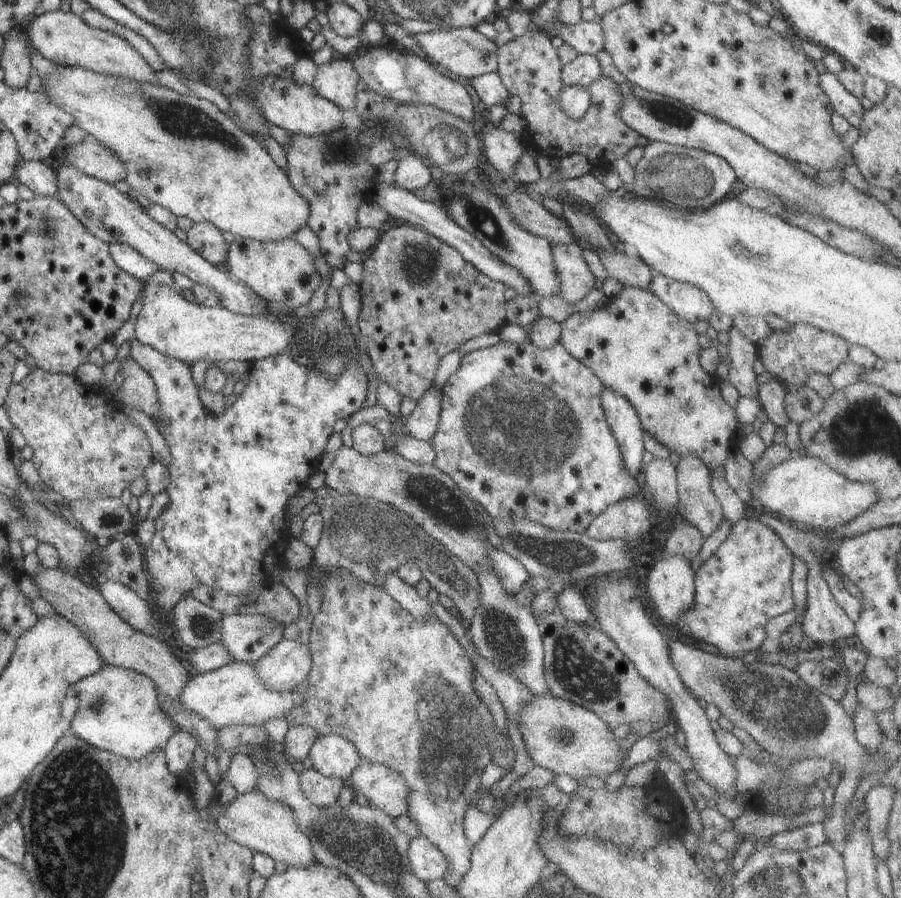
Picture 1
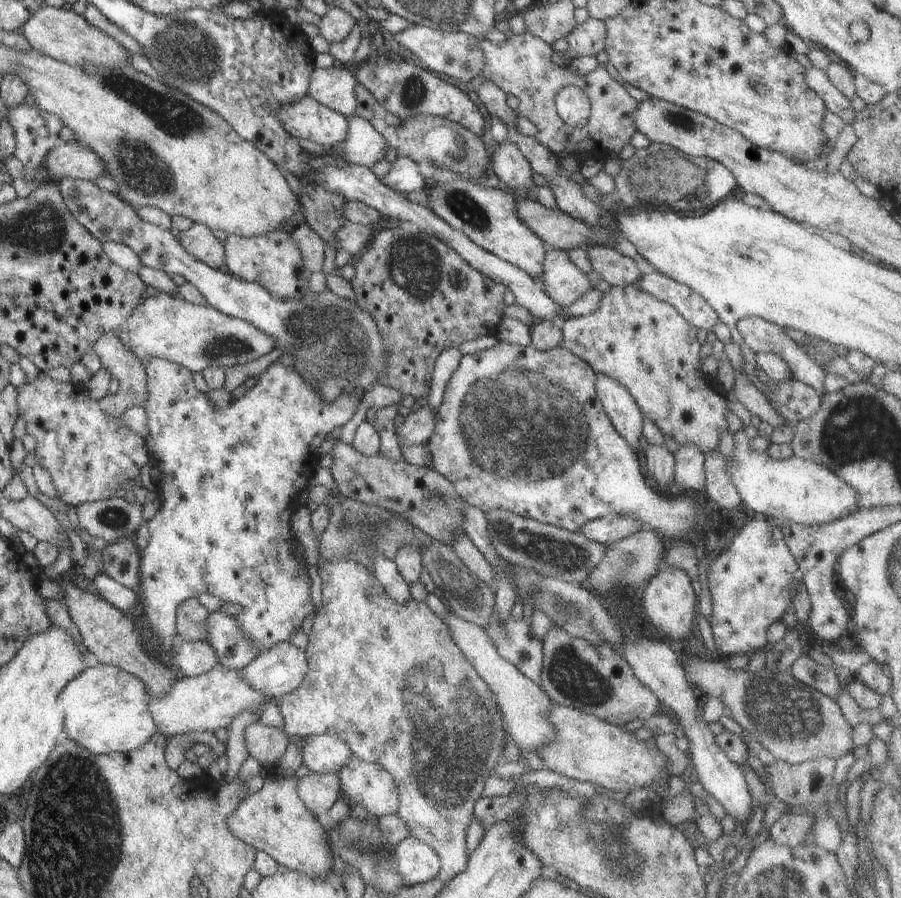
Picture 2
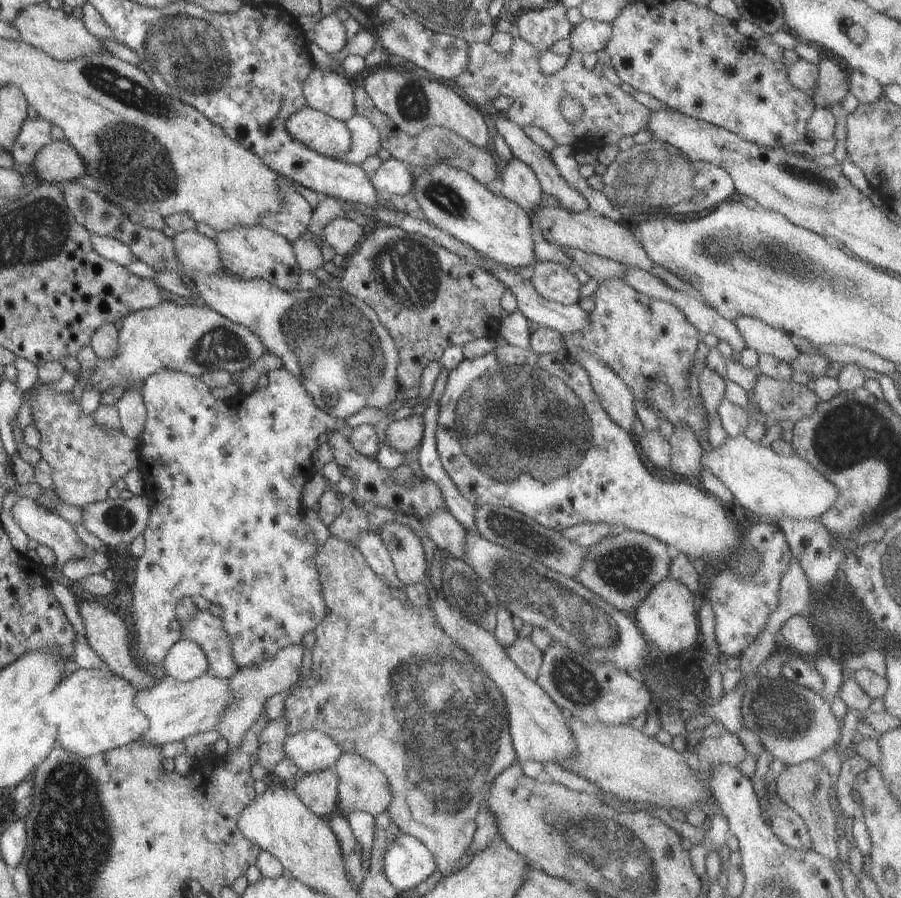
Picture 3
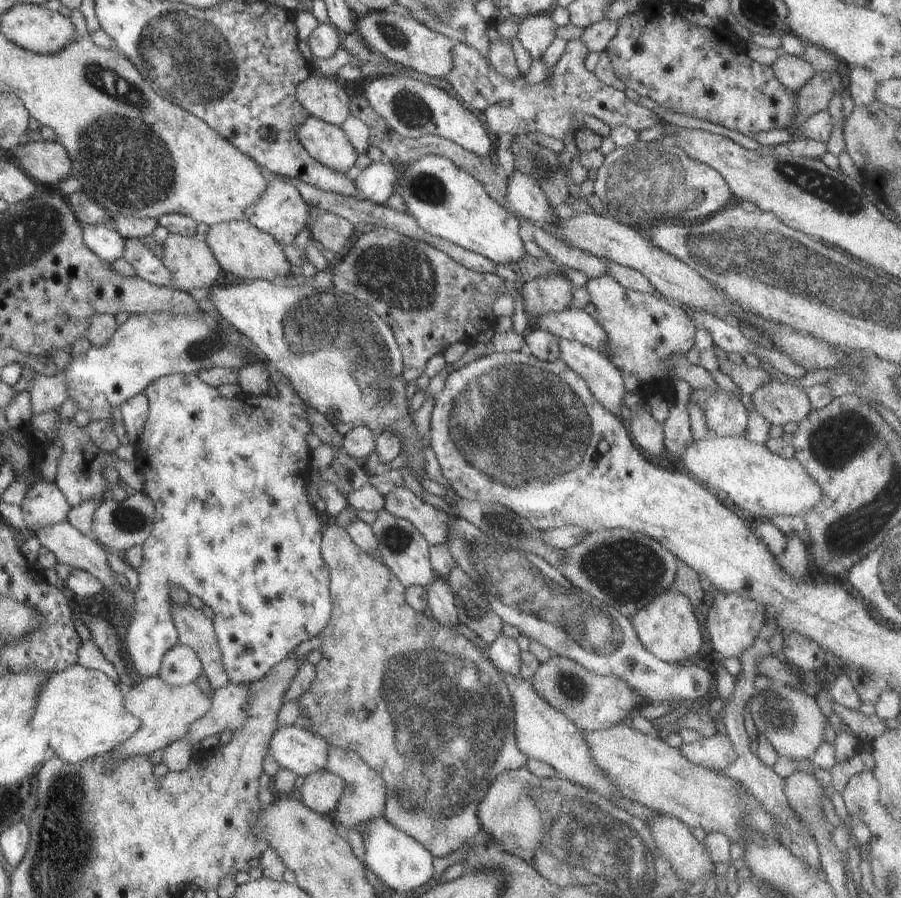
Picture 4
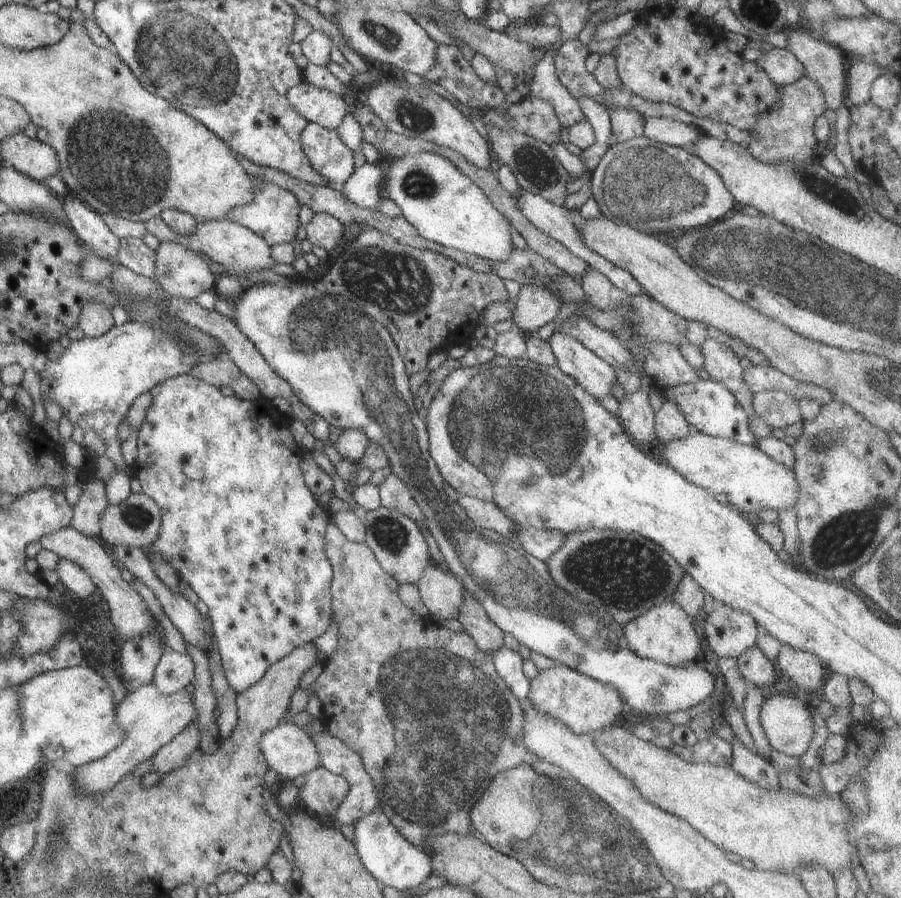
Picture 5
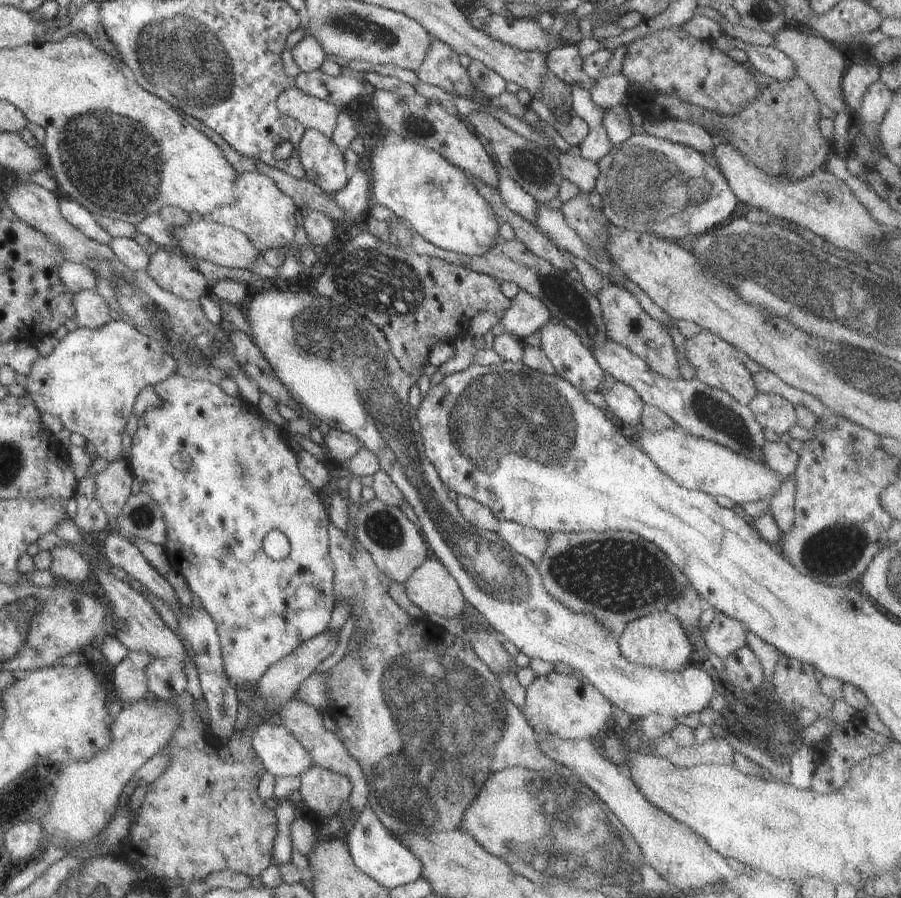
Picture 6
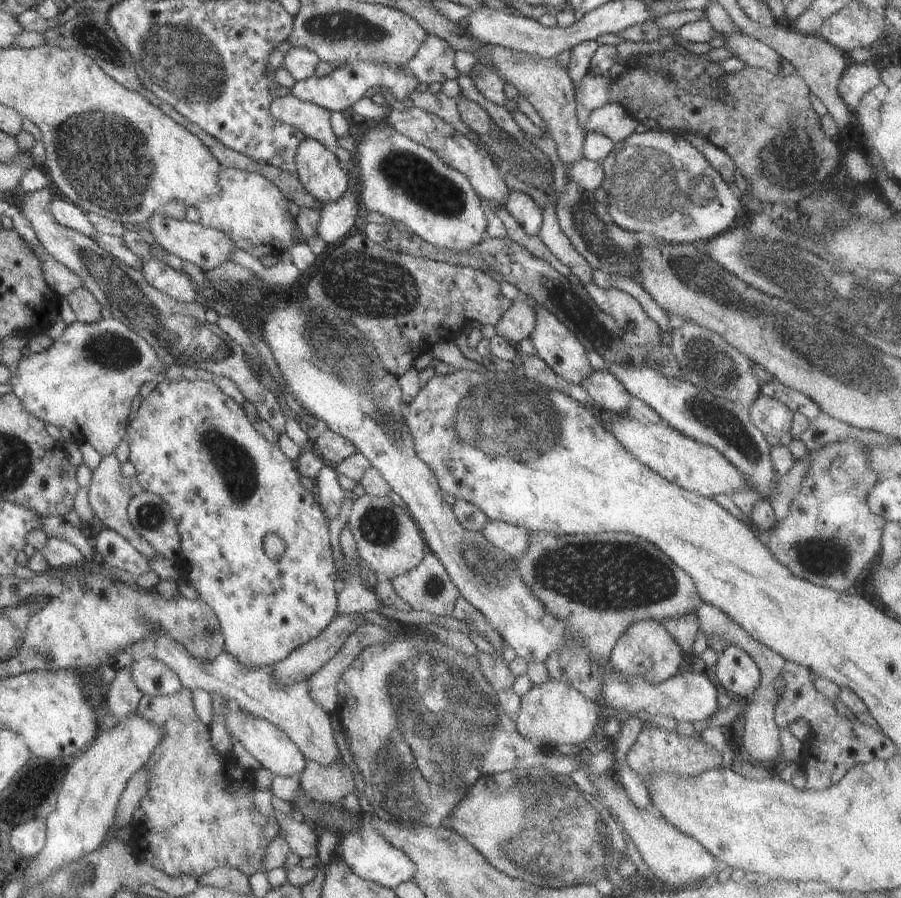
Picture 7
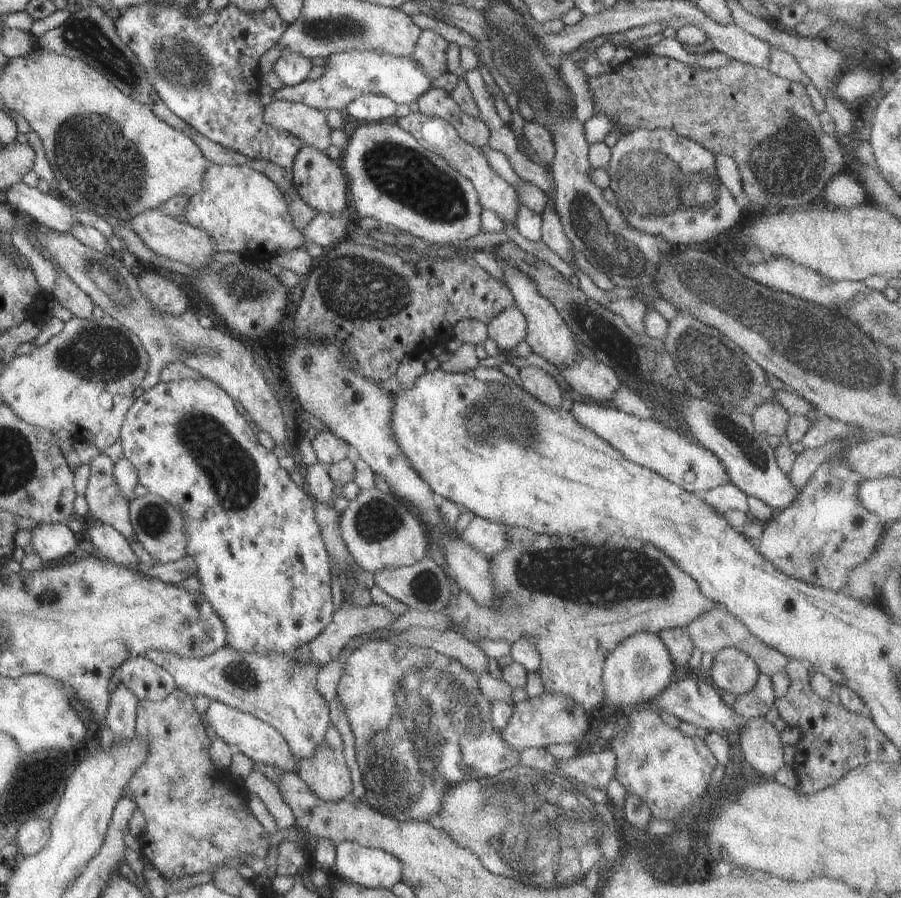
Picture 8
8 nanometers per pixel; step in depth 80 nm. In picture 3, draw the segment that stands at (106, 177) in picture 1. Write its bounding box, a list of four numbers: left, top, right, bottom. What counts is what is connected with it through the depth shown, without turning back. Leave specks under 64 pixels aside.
[33,140,89,185]

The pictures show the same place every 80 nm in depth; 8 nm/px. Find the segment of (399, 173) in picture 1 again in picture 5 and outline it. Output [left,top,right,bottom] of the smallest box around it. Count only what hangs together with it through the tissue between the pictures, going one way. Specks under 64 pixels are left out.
[338,162,384,210]

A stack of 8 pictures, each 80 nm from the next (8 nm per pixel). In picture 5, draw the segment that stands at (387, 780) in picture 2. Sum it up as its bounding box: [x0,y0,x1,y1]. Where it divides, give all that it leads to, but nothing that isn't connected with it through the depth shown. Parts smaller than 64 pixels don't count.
[310,731,380,826]

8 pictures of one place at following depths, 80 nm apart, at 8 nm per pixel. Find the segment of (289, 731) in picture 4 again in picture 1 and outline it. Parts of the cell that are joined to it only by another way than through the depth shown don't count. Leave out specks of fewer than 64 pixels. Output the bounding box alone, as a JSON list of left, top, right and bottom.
[309,734,364,784]

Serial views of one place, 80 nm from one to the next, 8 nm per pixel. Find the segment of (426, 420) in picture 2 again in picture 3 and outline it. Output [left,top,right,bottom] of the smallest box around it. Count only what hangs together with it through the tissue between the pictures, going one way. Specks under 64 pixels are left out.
[385,415,425,452]

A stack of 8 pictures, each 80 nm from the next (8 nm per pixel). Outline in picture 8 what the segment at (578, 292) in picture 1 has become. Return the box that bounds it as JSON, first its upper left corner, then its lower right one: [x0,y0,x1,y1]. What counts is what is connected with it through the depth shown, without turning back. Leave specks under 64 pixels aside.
[488,305,527,353]

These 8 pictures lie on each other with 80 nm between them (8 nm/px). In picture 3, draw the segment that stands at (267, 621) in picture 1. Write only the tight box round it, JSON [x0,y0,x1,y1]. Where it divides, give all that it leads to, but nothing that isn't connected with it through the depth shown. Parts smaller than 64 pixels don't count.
[182,611,239,679]

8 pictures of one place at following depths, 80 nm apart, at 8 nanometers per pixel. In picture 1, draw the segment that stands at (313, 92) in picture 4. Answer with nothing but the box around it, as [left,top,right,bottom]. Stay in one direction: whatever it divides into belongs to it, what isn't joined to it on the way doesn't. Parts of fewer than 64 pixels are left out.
[312,56,359,110]

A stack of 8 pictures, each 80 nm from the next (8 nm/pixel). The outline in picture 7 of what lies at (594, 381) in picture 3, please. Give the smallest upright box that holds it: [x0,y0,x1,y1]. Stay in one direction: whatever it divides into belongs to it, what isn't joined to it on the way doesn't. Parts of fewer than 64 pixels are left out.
[526,296,594,385]

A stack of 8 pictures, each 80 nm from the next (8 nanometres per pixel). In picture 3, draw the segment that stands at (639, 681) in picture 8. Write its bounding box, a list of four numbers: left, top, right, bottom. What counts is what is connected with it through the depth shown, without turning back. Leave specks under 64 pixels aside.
[636,576,700,656]

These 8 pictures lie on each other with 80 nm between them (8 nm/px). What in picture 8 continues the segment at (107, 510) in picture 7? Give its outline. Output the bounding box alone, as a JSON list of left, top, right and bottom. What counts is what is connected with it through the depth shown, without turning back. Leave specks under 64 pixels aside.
[84,452,136,543]

